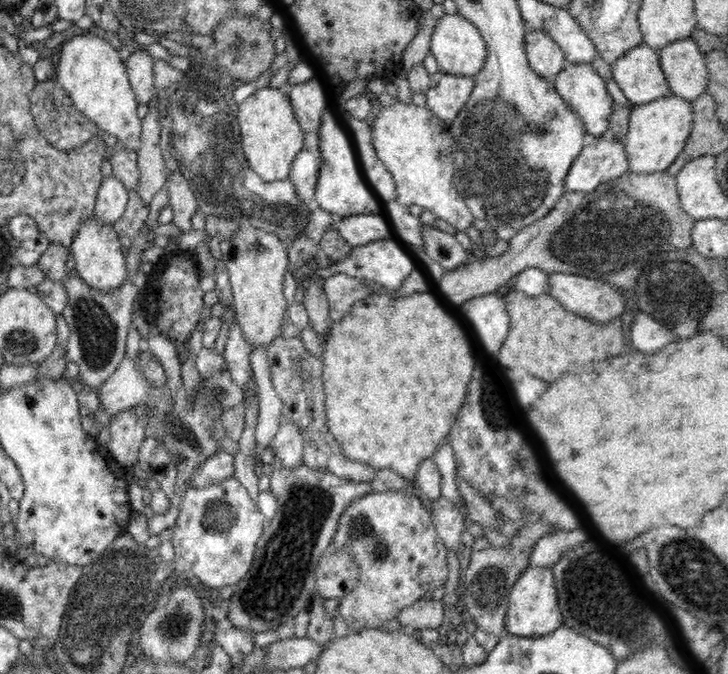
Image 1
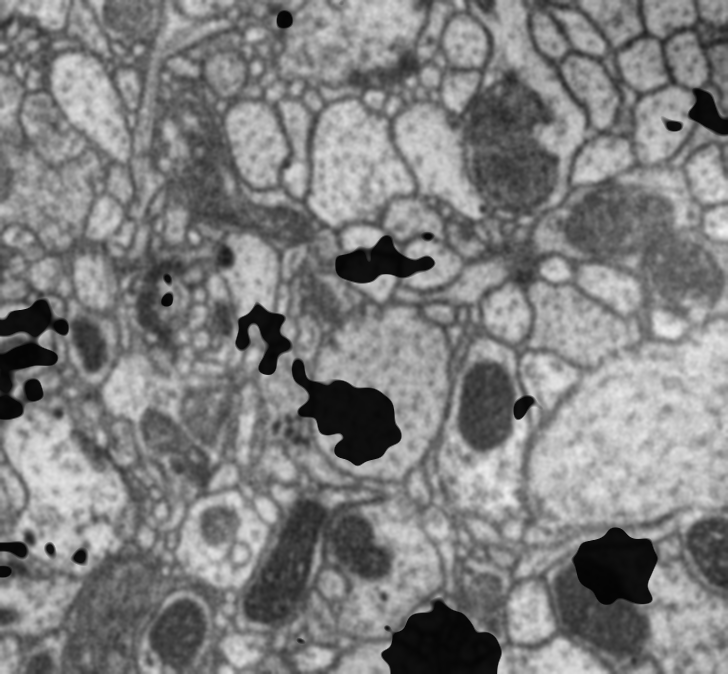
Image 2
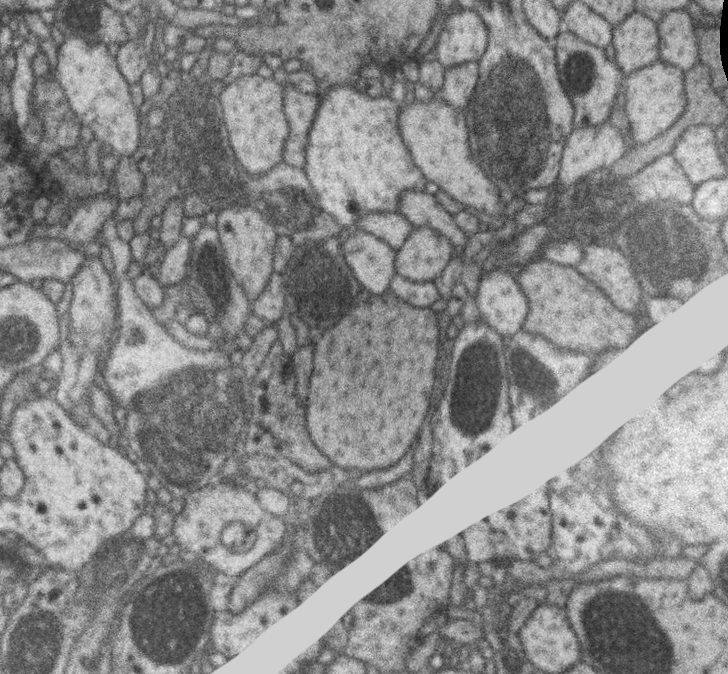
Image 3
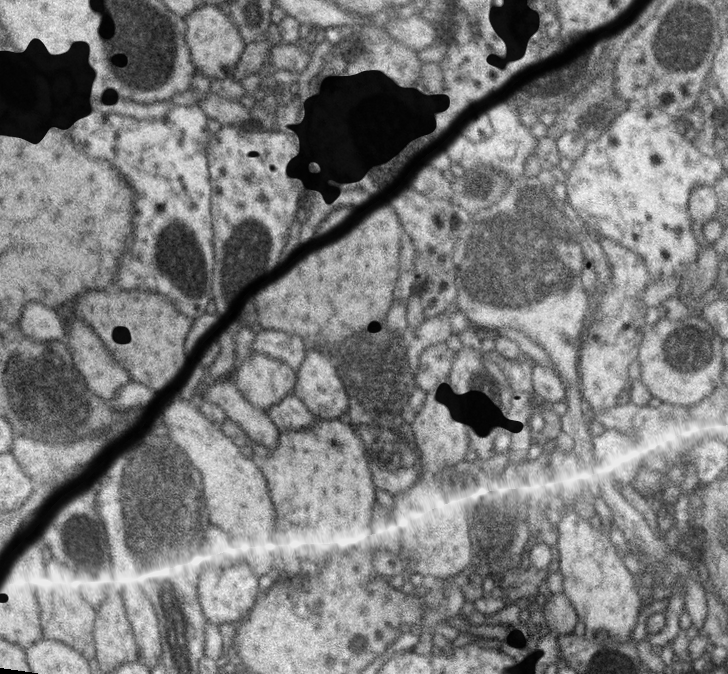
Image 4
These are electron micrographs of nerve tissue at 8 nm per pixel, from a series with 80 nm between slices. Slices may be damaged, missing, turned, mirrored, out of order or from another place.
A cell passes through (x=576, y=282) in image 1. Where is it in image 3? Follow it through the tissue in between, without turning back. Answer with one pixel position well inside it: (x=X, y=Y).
(x=608, y=269)

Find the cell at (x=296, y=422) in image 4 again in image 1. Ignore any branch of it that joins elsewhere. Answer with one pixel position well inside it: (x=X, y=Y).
(x=358, y=230)

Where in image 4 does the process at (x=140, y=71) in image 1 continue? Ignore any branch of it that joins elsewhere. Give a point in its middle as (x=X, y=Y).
(x=560, y=618)

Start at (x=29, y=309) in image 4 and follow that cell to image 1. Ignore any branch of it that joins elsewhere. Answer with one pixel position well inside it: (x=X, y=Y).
(x=647, y=334)

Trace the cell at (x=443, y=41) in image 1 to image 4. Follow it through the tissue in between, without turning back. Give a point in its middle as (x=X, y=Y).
(x=226, y=595)

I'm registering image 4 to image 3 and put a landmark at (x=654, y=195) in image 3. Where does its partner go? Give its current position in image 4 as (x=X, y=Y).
(x=57, y=447)

